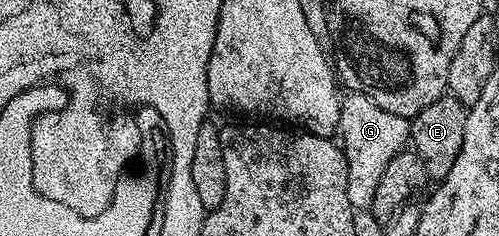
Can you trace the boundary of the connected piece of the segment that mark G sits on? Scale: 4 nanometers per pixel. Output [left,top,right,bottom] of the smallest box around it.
[337,93,411,211]

